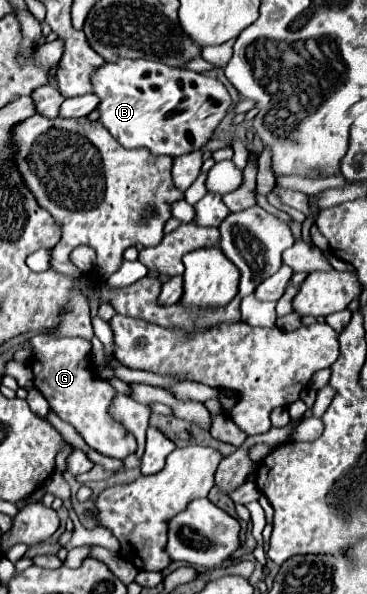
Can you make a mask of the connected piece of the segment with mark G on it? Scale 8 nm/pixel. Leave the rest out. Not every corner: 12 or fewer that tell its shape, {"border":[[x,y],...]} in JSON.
{"border":[[37,335],[35,389],[105,457],[137,441],[111,413],[91,341]]}

